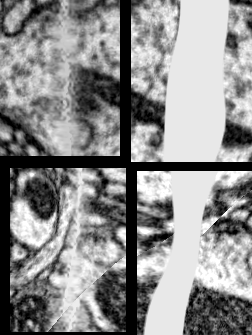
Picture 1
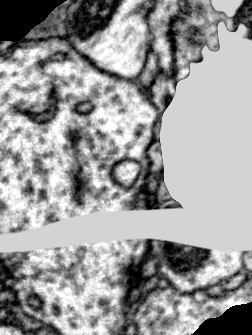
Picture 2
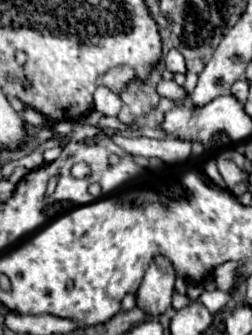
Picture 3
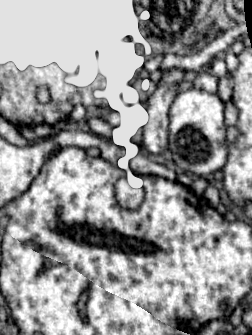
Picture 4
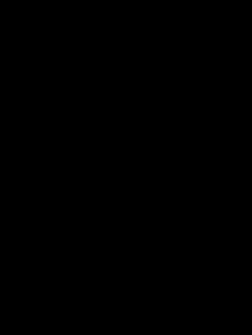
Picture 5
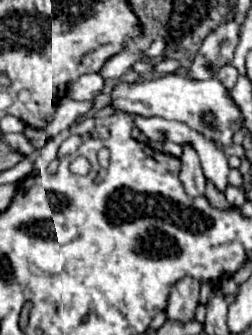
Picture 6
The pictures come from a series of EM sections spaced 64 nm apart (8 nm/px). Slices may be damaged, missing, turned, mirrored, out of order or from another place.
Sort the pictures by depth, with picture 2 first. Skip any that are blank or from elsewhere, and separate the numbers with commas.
2, 4, 1, 3, 6

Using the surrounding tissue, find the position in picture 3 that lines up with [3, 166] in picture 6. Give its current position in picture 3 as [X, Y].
[12, 148]

